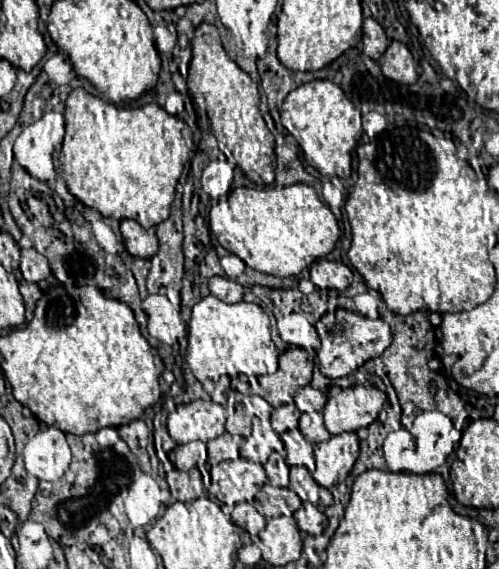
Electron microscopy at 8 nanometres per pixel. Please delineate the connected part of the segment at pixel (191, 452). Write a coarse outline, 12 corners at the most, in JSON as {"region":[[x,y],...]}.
{"region":[[201,441],[177,446],[174,463],[181,471],[197,468],[204,487],[211,477],[206,443]]}

